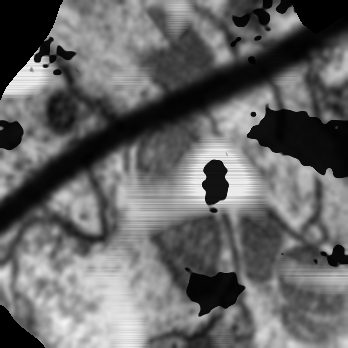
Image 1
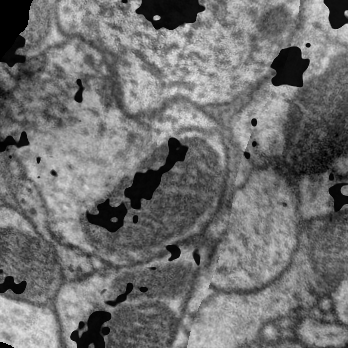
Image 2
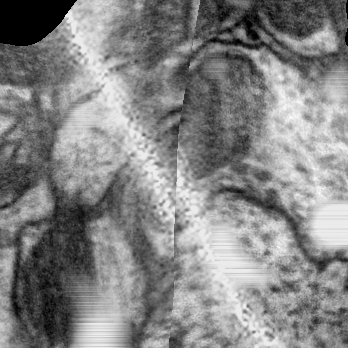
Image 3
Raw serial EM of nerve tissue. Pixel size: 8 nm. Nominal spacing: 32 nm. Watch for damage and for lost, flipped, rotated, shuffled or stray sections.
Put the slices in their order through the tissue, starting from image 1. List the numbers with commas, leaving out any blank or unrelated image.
1, 2, 3

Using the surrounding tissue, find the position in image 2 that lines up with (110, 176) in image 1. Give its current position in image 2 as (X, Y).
(175, 113)

